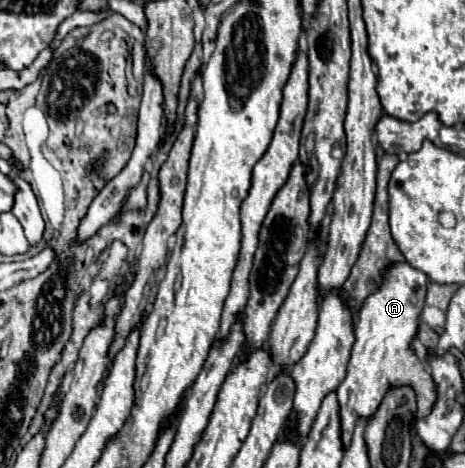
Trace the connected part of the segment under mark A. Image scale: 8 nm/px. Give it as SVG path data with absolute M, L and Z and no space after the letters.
M405 262L391 266L381 288L363 302L355 320L355 342L347 366L347 376L337 390L343 450L347 450L351 444L355 422L359 418L369 420L379 410L383 396L389 390L407 384L415 388L419 414L427 412L427 406L431 406L431 398L435 398L435 394L431 394L431 382L427 382L427 366L419 362L417 354L409 346L419 326L419 314L425 306L425 296L427 276Z

